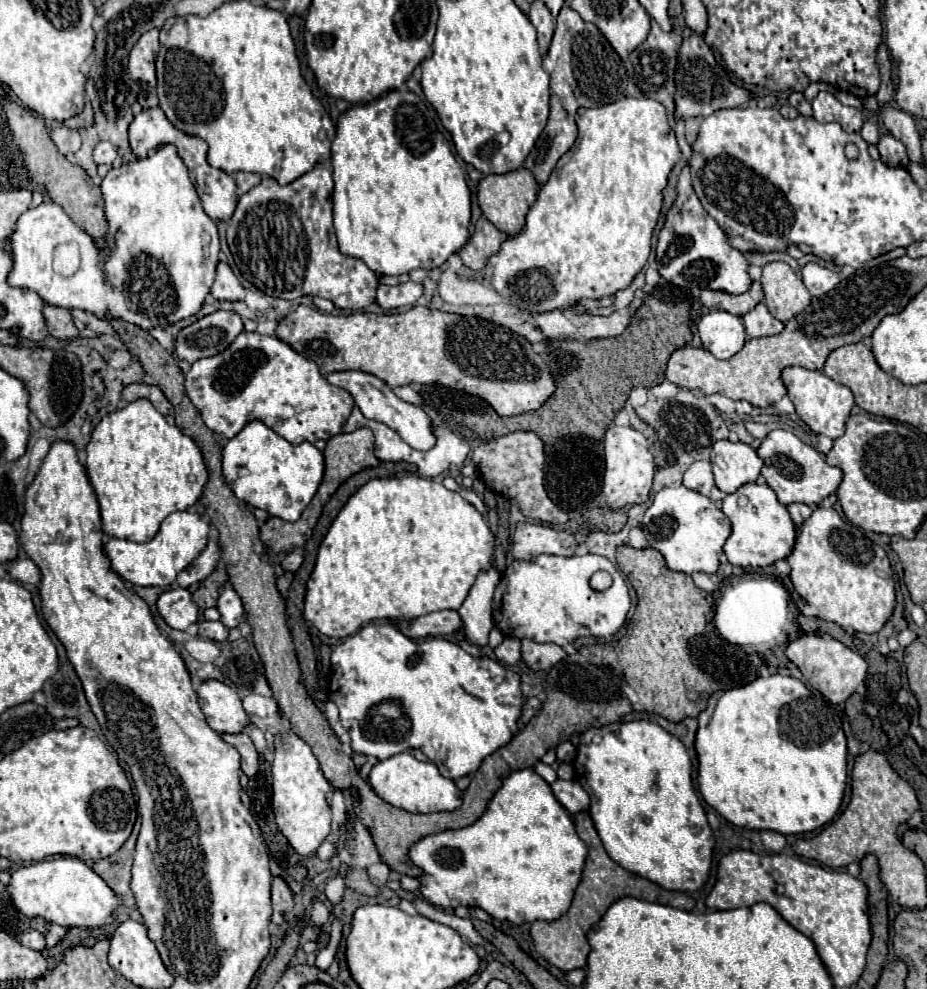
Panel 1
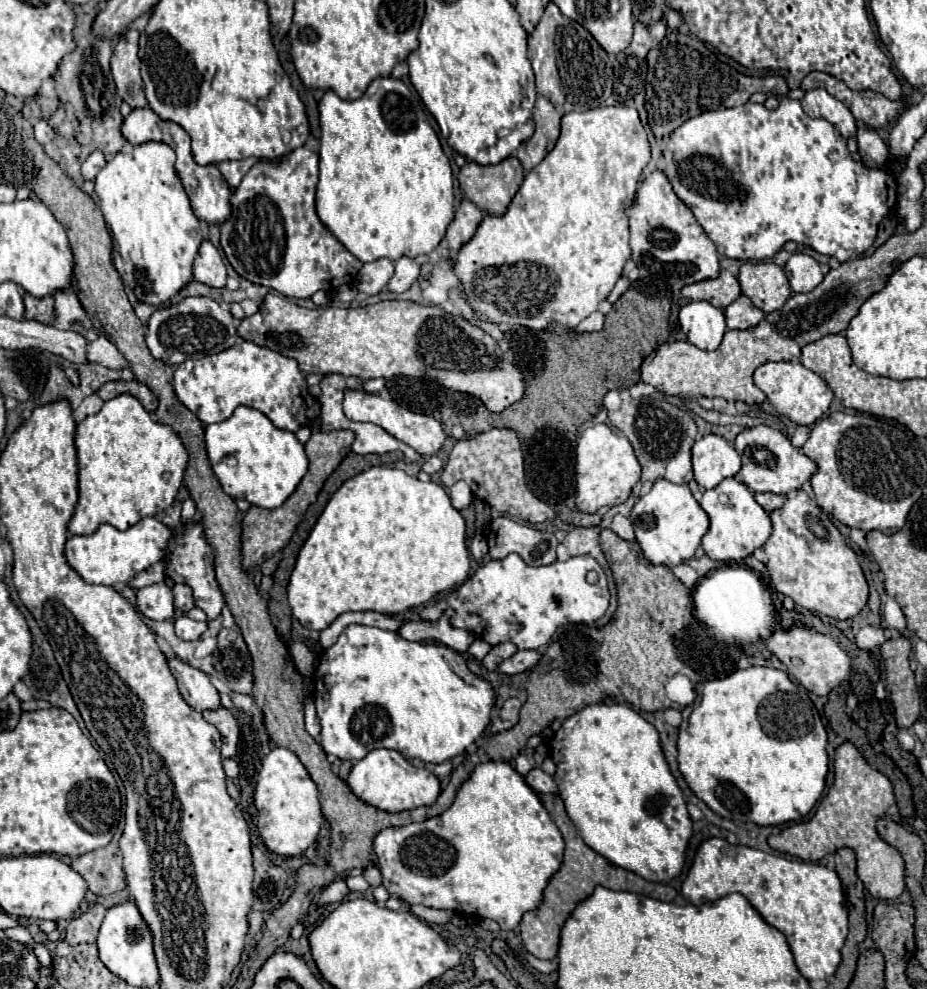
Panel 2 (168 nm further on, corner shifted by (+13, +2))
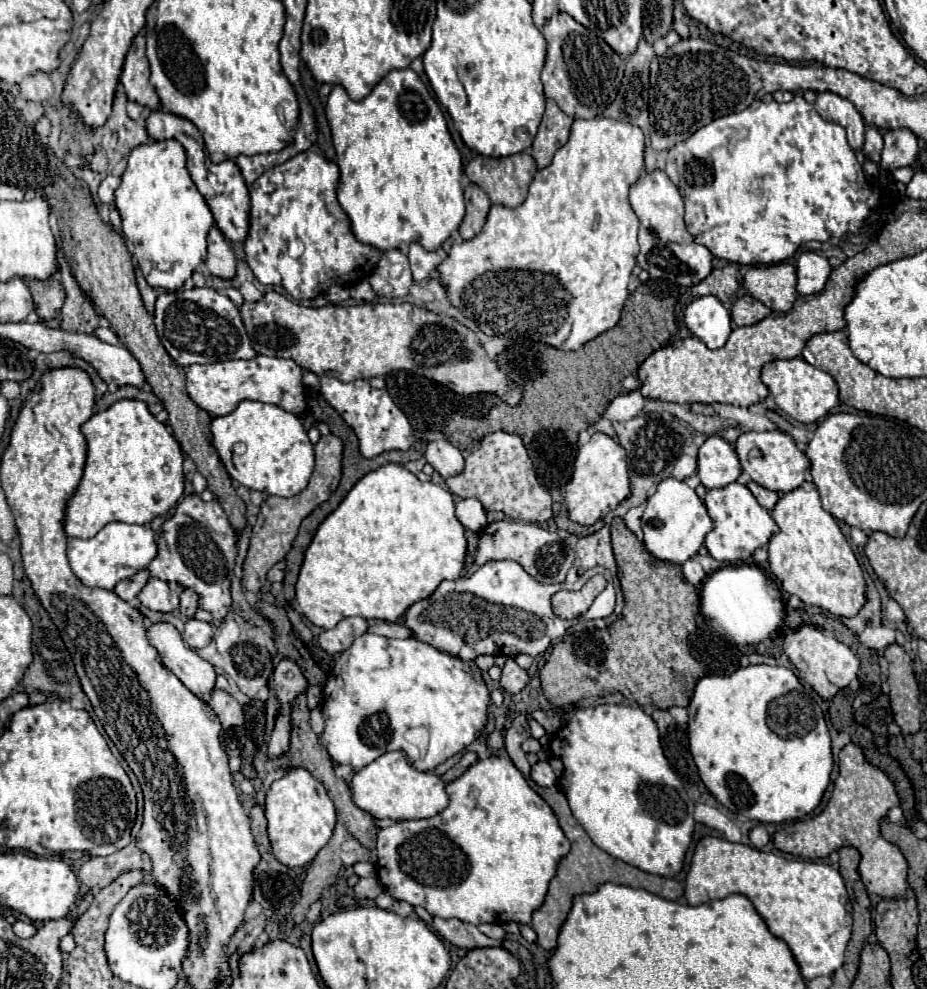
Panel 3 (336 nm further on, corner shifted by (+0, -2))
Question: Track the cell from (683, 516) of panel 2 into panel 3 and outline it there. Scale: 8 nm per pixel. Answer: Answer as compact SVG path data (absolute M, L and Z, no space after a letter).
M663 479L655 493L647 499L647 509L641 517L641 529L643 529L643 543L647 551L653 557L659 557L661 561L671 563L685 563L691 559L699 547L705 541L705 535L711 531L711 517L707 515L707 509L703 501L697 497L697 493L679 479Z

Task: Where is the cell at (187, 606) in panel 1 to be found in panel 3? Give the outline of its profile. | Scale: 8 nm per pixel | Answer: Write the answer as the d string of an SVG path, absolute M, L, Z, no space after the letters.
M149 577L145 587L139 591L139 601L153 611L173 611L179 607L179 593L171 591L169 585L161 579Z

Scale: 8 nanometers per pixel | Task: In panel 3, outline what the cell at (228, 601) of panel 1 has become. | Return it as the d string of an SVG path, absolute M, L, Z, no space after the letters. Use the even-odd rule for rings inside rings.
M191 493L187 495L175 509L175 513L165 519L163 523L163 531L161 531L161 537L157 541L157 555L155 559L147 565L147 571L153 575L153 577L159 577L161 581L177 581L179 585L183 587L191 587L197 591L199 595L199 609L205 609L213 615L215 621L221 621L229 607L231 607L231 577L233 577L233 567L235 567L235 557L237 557L237 533L233 531L231 523L229 523L229 517L225 515L221 503L217 499L213 501L203 501L199 495ZM209 521L225 521L225 533L219 533L215 531Z

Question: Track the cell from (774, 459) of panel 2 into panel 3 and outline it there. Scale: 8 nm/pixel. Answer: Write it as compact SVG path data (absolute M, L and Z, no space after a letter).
M783 431L741 433L735 443L735 451L739 455L743 473L747 473L755 483L759 483L771 491L777 491L777 493L789 493L791 489L801 487L805 481L805 475L809 471L809 465L811 465L807 455L803 451L799 451L795 441Z

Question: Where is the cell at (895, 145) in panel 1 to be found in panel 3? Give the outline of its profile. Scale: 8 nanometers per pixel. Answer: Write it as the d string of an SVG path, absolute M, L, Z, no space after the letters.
M867 125L865 127L865 143L863 143L863 153L867 159L871 159L873 163L879 163L879 153L883 149L883 137L879 133L877 127Z

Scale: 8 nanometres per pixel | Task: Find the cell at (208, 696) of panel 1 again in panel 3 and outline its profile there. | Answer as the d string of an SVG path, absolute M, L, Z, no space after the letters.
M167 621L149 623L149 643L157 649L163 665L175 673L181 683L195 693L199 699L209 701L211 689L215 687L213 665L201 659L181 637L181 633Z

